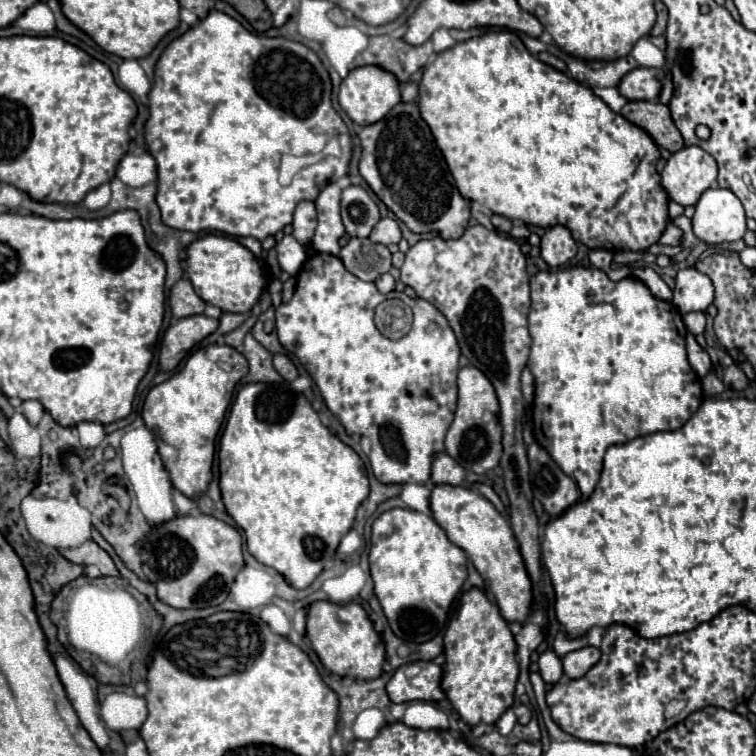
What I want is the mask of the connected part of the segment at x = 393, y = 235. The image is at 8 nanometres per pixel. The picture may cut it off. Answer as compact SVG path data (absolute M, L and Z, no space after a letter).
M380 219L376 223L376 227L372 229L370 233L370 239L374 243L382 243L382 245L390 245L390 243L400 243L402 239L402 231L400 231L400 225L396 219Z

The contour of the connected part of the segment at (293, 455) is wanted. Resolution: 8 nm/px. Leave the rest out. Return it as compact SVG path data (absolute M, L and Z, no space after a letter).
M248 383L238 391L230 409L218 459L222 501L242 527L248 551L262 565L282 573L292 587L306 589L334 559L340 539L354 525L356 509L370 493L366 467L358 453L320 423L304 393L294 391L288 383Z

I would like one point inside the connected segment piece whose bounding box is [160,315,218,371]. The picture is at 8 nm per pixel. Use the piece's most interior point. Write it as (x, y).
(178, 341)

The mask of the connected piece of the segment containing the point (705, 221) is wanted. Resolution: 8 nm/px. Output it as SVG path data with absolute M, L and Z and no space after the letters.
M712 187L696 203L692 227L708 245L738 241L746 233L746 215L740 199L730 189Z

